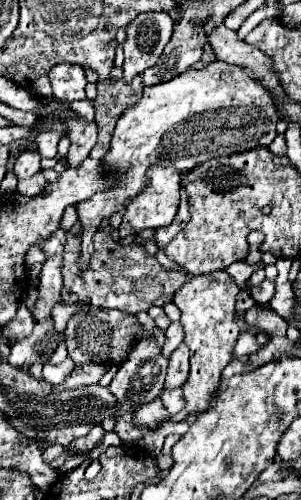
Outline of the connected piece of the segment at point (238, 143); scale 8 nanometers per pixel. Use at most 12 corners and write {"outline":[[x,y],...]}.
{"outline":[[238,65],[154,87],[116,123],[118,185],[76,203],[92,237],[154,163],[268,147],[278,113]]}

